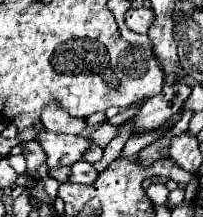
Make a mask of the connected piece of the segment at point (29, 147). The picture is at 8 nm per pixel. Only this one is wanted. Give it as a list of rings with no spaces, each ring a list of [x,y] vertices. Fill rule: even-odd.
[[[38,136],[32,138],[32,140],[28,140],[28,142],[20,142],[20,146],[22,146],[22,150],[24,150],[22,154],[24,154],[26,164],[28,164],[28,174],[32,174],[32,176],[36,178],[38,166],[46,162],[46,152],[42,150],[42,146],[40,146],[40,142],[38,142]]]

